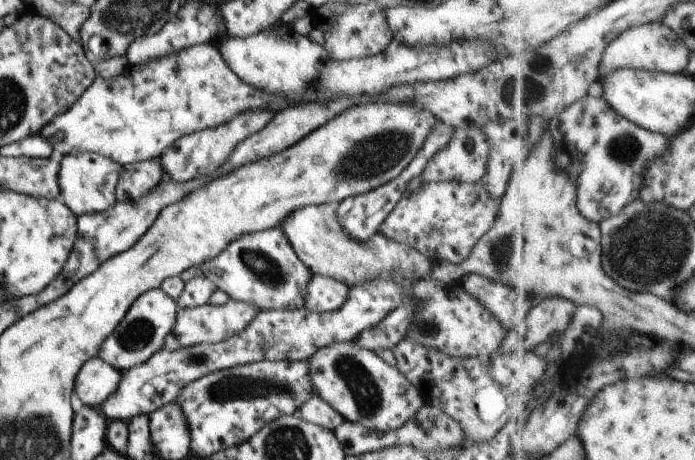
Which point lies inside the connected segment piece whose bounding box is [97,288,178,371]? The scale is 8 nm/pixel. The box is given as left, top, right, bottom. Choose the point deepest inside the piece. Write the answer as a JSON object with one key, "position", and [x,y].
{"position":[142,332]}

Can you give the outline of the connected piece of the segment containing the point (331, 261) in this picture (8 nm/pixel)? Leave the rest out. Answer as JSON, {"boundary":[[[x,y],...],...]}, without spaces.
{"boundary":[[[338,204],[304,206],[294,210],[282,224],[286,239],[292,244],[296,256],[310,268],[314,275],[335,278],[346,286],[358,286],[382,274],[392,274],[400,270],[406,278],[415,281],[430,277],[432,260],[407,244],[388,240],[383,234],[376,233],[367,240],[356,240],[344,232],[338,220]]]}

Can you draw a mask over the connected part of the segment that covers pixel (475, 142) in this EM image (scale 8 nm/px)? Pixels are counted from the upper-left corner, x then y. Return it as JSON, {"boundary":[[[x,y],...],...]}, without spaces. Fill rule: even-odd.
{"boundary":[[[468,127],[456,129],[452,135],[452,140],[448,146],[439,150],[426,163],[420,176],[421,182],[450,182],[478,183],[482,182],[486,168],[488,168],[488,158],[490,158],[490,146],[488,138],[484,135],[482,128]]]}

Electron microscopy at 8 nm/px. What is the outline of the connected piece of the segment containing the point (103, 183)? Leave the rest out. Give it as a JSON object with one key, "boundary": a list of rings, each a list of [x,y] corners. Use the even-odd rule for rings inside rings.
{"boundary":[[[80,152],[63,156],[60,162],[60,200],[62,200],[76,216],[106,212],[116,204],[115,188],[120,180],[124,166],[98,153]]]}

